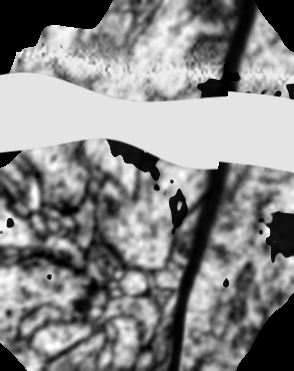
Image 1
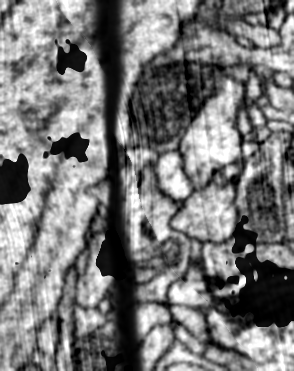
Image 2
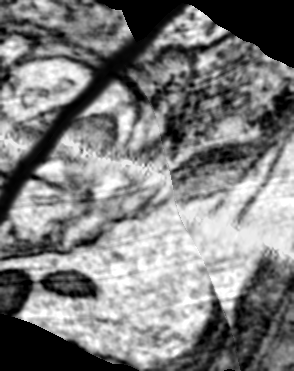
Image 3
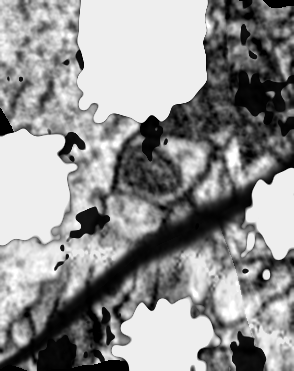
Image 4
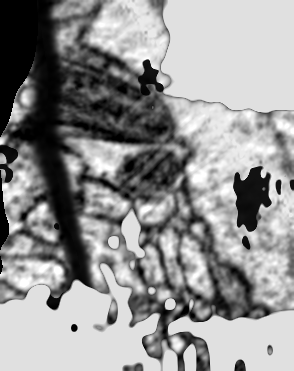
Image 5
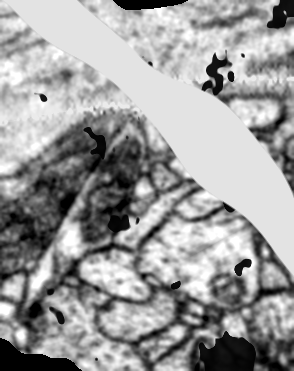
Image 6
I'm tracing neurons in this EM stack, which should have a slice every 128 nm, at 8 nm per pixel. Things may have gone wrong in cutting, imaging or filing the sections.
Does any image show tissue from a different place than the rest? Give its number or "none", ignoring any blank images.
3

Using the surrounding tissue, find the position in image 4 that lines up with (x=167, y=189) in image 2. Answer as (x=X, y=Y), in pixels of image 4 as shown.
(x=216, y=190)

